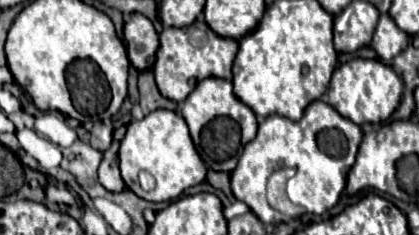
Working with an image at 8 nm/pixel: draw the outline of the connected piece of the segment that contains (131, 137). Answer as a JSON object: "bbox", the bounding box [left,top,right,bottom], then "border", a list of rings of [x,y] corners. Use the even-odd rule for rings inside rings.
{"bbox":[120,110,206,202],"border":[[[154,110],[142,120],[136,120],[128,126],[126,136],[120,144],[120,172],[126,182],[126,186],[136,192],[140,198],[150,200],[150,202],[172,202],[180,198],[180,194],[190,188],[200,184],[206,178],[206,164],[198,156],[194,142],[190,138],[186,120],[172,110]],[[146,170],[156,178],[156,188],[152,192],[144,192],[138,184],[138,172]]]}

